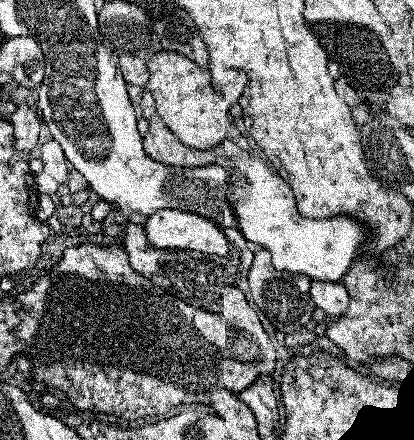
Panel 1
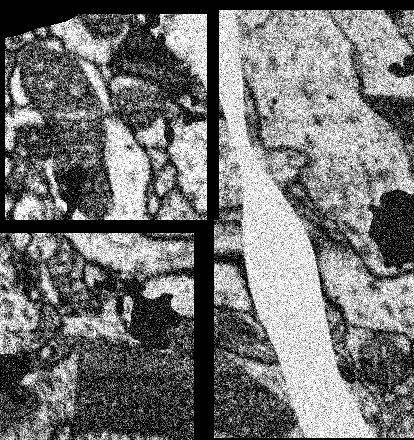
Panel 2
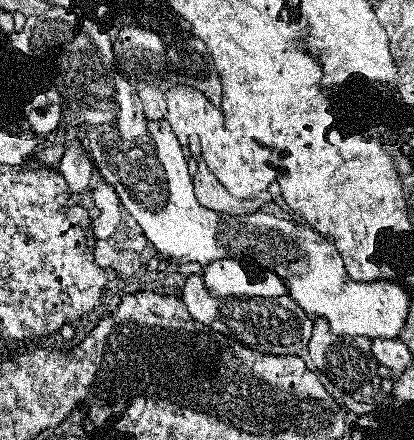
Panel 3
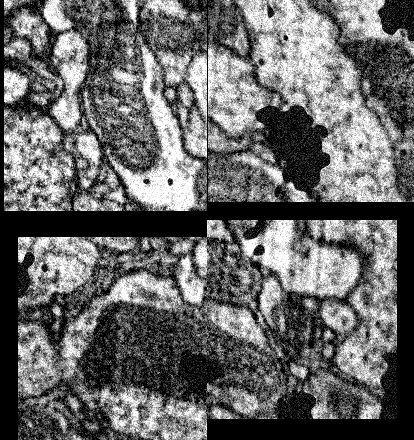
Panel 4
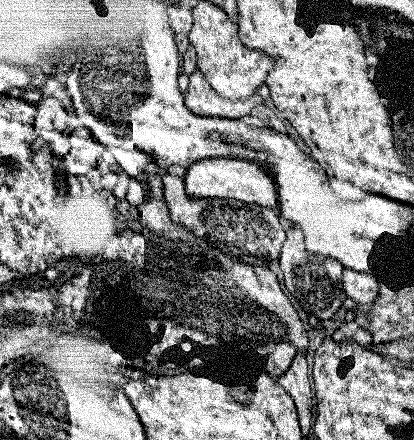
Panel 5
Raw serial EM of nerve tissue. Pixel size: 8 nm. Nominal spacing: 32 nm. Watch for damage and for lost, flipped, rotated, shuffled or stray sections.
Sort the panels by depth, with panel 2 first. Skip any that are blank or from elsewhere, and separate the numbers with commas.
2, 5, 1, 3, 4

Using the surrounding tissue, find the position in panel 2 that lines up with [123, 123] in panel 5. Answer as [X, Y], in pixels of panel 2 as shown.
[97, 210]

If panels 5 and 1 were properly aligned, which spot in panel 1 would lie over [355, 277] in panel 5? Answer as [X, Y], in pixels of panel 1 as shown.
[324, 289]

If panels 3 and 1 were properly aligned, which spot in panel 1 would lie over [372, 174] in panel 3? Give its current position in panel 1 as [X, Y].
[330, 116]

